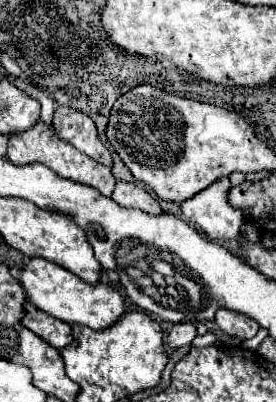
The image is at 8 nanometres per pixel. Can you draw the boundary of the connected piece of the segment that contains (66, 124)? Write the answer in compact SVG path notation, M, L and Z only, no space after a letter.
M57 107L55 109L55 117L53 117L53 127L57 131L57 135L65 141L71 143L75 149L79 149L81 153L89 155L91 159L99 161L101 165L113 167L113 159L111 153L107 151L107 147L103 147L103 143L99 141L95 123L75 111L75 109L67 109L67 107Z

